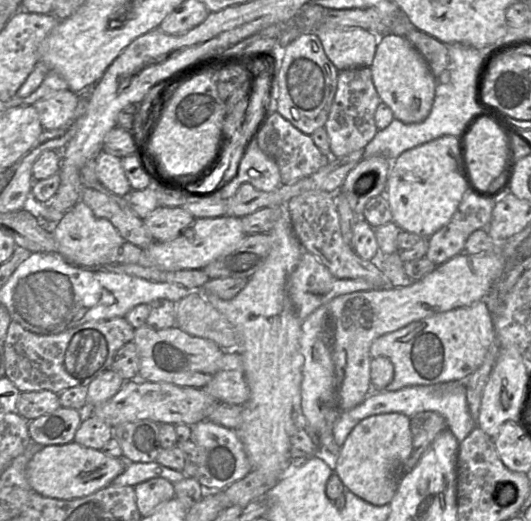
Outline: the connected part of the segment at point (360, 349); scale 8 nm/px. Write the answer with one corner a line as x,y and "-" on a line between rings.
503,248
483,254
462,253
417,280
411,286
374,288
338,296
320,306
302,321
300,346
304,357
301,383
301,407
305,419
305,431
319,447
327,448
339,455
340,446
333,436
336,420
346,411
361,404
372,392
370,348
382,335
400,330
413,322
433,315
468,307
482,301
488,294
493,282
504,268

